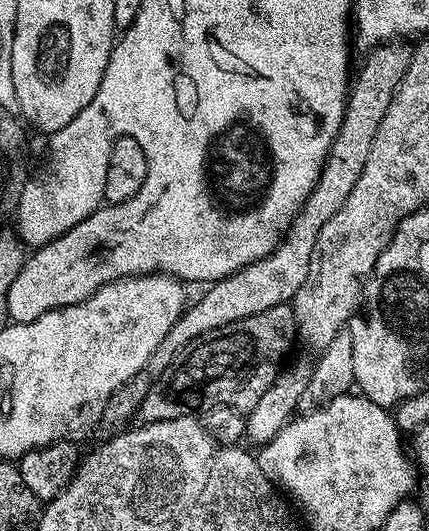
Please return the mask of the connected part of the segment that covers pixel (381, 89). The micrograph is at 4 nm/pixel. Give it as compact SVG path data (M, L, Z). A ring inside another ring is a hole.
M386 43L378 45L366 56L370 57L362 63L361 70L358 73L356 70L355 80L350 84L349 98L345 101L343 123L339 123L339 135L335 135L335 139L331 143L331 151L327 155L323 171L319 175L311 195L305 200L303 207L289 225L285 238L263 259L227 275L222 281L212 282L206 288L209 290L194 305L192 302L186 308L181 318L171 327L171 331L167 331L167 335L163 335L163 343L159 343L159 347L155 347L151 359L145 364L145 369L139 371L139 375L132 377L115 395L111 395L111 399L107 399L107 407L103 411L100 423L100 428L106 429L107 434L116 435L122 432L132 422L129 420L138 416L143 399L152 387L154 379L161 377L163 371L167 371L167 367L171 367L173 360L180 357L181 352L192 341L198 341L203 335L227 327L236 321L259 315L263 311L269 310L270 307L288 305L292 302L294 295L299 291L299 287L303 287L303 283L307 279L307 271L311 267L311 255L315 251L315 239L319 239L319 231L323 231L323 223L327 223L327 219L331 219L331 215L335 215L335 211L339 211L339 207L343 207L343 203L347 203L347 195L351 195L355 183L359 183L359 175L363 175L363 167L367 167L367 155L371 151L371 143L375 143L375 131L379 131L379 123L383 123L383 115L387 115L387 107L391 107L391 99L397 94L397 89L403 83L403 75L407 75L409 61L413 58L413 49L405 45L408 44Z

